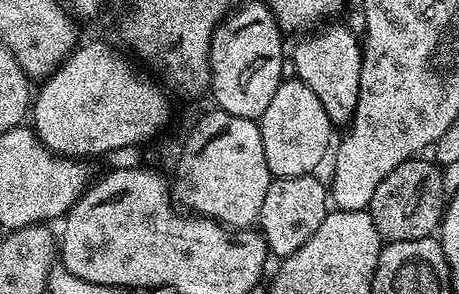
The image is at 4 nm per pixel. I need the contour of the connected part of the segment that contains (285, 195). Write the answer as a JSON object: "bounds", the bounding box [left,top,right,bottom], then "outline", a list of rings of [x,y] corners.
{"bounds":[258,174,330,259],"outline":[[[307,174],[293,178],[273,178],[270,188],[266,188],[266,200],[262,200],[262,212],[258,219],[258,229],[264,235],[269,251],[277,254],[277,259],[289,258],[314,232],[318,224],[330,213],[330,190],[319,182],[319,177]]]}

